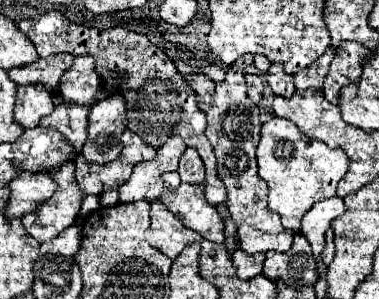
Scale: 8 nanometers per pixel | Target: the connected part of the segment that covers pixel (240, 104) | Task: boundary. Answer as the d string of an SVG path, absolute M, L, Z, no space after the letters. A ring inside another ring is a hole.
M245 54L235 61L226 73L226 79L216 85L216 97L210 107L200 103L200 109L208 117L206 137L214 149L218 159L218 177L226 185L228 191L228 211L232 221L238 227L238 247L244 253L266 253L266 251L288 251L292 247L292 239L296 231L286 231L276 213L270 213L266 207L268 187L264 179L260 179L256 169L256 145L260 139L260 111L246 95L244 70L253 63L253 54Z

